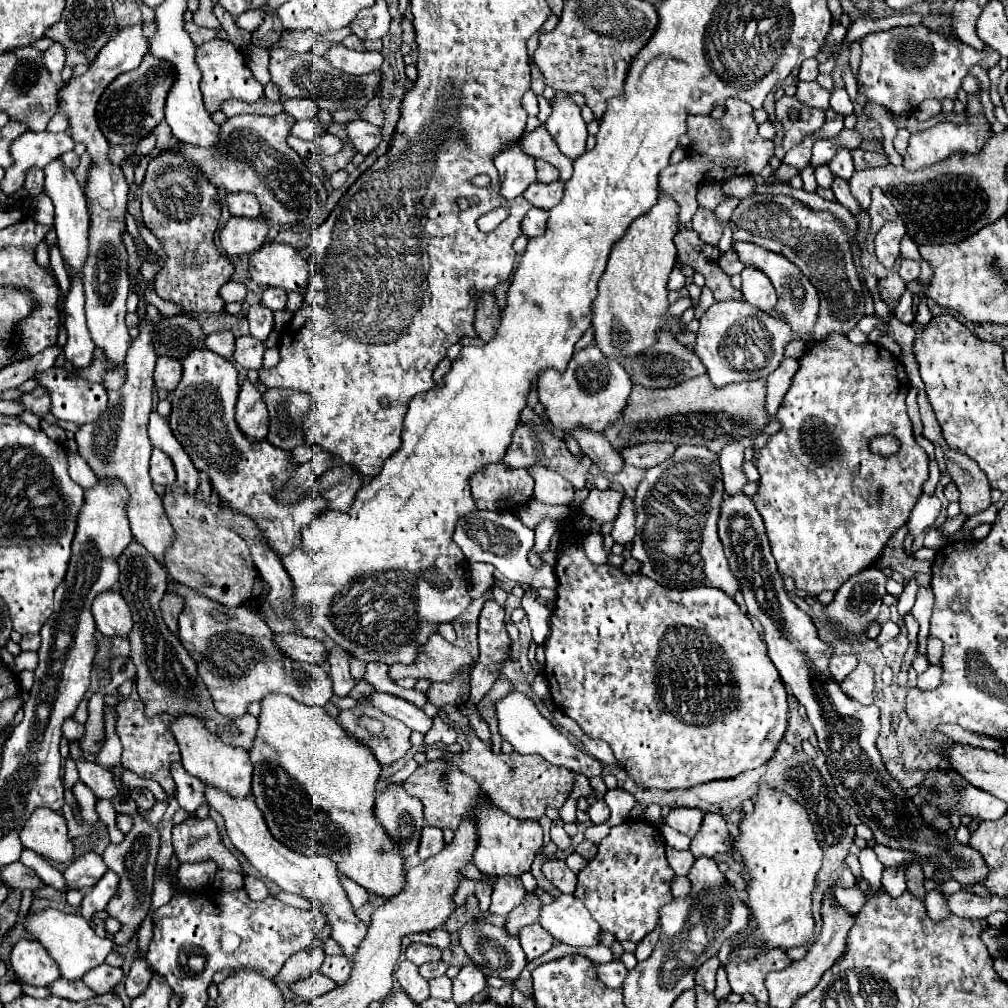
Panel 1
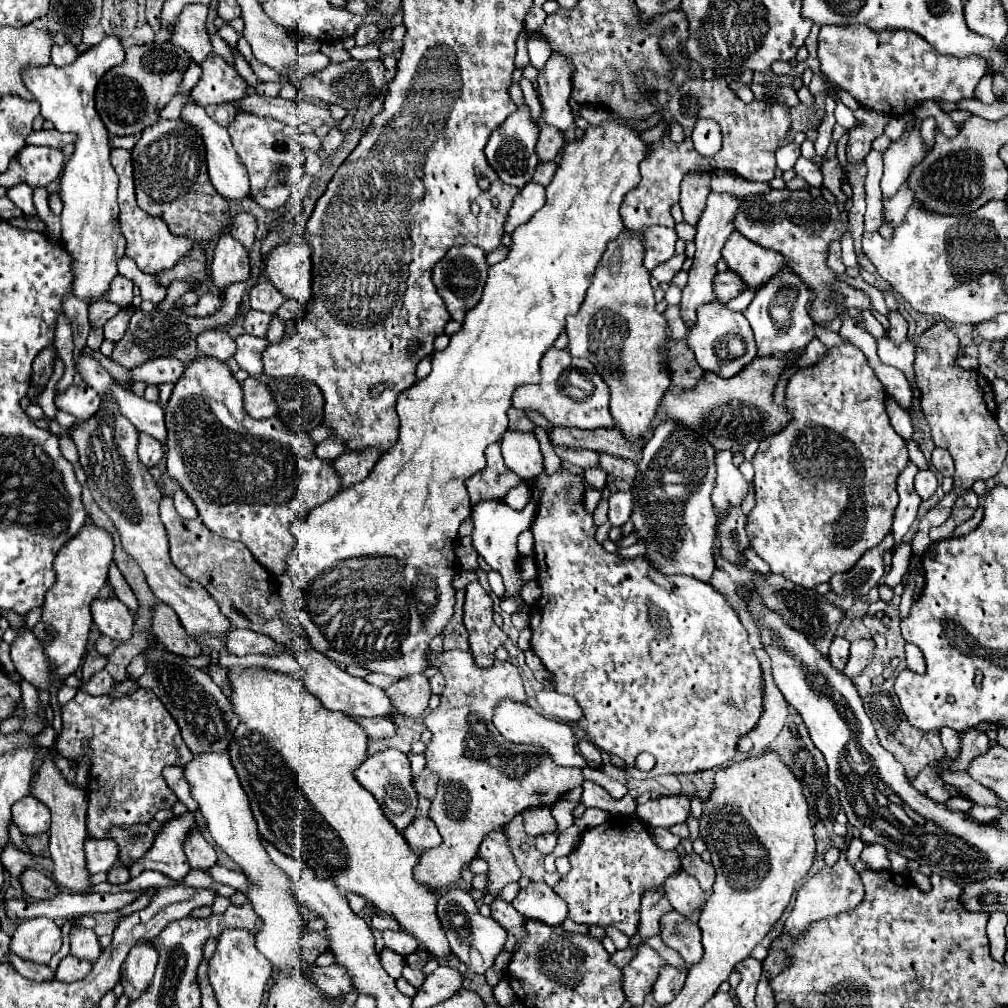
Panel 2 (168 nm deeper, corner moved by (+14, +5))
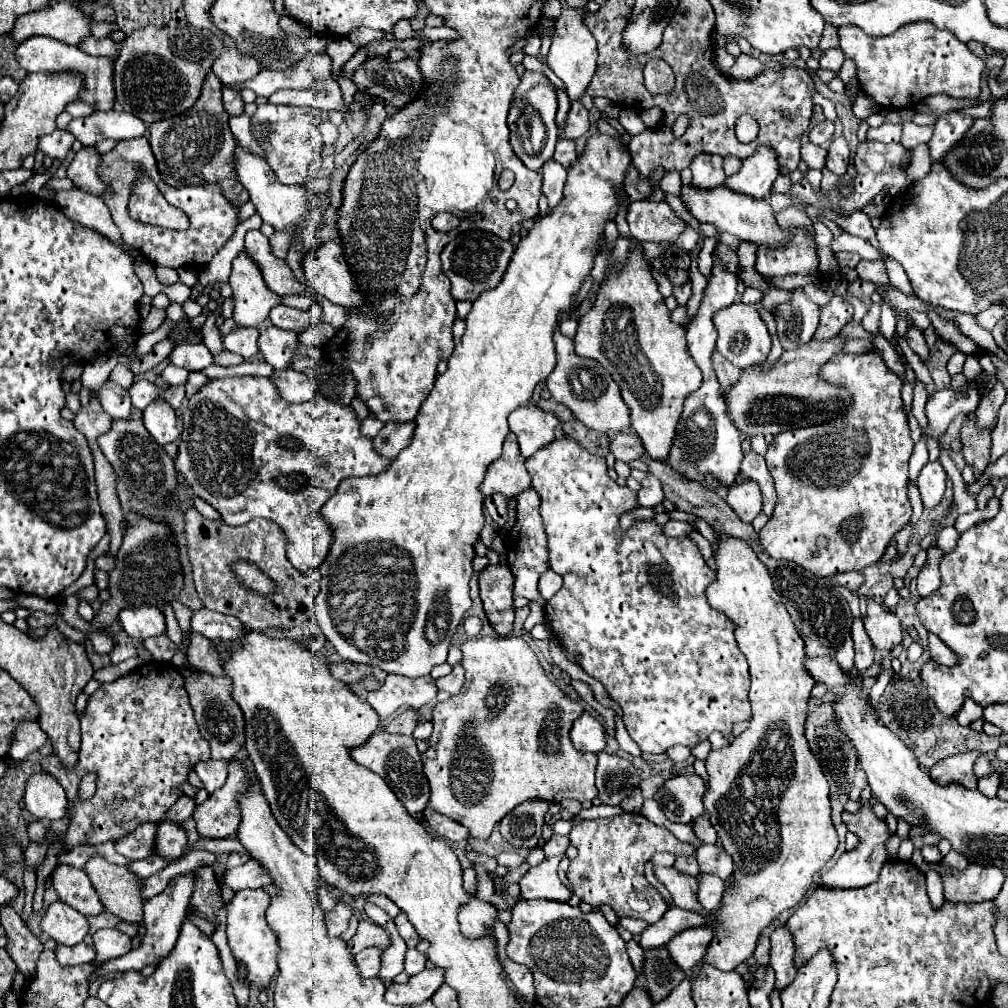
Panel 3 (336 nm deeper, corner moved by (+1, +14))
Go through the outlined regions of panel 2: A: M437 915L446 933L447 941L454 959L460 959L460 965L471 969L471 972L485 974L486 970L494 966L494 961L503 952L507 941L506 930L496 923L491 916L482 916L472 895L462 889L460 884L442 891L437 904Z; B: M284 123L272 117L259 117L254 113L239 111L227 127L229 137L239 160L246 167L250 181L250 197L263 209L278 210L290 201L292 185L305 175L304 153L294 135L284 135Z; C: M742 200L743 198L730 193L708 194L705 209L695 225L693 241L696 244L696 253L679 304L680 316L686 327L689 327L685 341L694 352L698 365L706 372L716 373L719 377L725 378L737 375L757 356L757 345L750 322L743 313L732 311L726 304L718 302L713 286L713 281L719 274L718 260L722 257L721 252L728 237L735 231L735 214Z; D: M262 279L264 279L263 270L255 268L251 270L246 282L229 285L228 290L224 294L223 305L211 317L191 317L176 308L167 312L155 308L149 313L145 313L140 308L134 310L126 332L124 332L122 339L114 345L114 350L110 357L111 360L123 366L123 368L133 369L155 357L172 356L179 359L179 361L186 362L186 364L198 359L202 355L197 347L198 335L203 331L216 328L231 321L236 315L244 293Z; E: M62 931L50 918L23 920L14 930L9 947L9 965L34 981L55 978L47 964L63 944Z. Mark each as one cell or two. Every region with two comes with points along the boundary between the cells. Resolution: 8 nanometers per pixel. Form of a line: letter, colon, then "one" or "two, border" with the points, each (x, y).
A: one
B: one
C: two, border (716, 300), (701, 304), (696, 309), (696, 319), (689, 328)
D: one
E: two, border (9, 950), (23, 959), (33, 960), (46, 965)

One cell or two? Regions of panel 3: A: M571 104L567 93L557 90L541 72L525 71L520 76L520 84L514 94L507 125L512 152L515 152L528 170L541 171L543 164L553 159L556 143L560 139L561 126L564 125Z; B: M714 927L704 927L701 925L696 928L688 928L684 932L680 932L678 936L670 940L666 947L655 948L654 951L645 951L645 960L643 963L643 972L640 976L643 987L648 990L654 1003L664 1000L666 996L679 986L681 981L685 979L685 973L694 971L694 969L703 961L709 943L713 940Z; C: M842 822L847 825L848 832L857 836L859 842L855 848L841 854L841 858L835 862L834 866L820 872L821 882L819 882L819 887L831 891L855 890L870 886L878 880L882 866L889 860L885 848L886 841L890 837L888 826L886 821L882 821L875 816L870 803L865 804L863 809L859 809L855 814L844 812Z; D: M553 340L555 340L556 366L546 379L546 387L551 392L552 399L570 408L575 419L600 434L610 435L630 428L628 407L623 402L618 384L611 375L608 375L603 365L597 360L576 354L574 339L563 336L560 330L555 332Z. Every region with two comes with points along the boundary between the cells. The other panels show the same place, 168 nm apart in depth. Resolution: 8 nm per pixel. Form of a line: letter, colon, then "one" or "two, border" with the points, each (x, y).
A: two, border (556, 89), (557, 109), (555, 121), (560, 126)
B: two, border (666, 946), (670, 958), (684, 973)
C: one
D: one

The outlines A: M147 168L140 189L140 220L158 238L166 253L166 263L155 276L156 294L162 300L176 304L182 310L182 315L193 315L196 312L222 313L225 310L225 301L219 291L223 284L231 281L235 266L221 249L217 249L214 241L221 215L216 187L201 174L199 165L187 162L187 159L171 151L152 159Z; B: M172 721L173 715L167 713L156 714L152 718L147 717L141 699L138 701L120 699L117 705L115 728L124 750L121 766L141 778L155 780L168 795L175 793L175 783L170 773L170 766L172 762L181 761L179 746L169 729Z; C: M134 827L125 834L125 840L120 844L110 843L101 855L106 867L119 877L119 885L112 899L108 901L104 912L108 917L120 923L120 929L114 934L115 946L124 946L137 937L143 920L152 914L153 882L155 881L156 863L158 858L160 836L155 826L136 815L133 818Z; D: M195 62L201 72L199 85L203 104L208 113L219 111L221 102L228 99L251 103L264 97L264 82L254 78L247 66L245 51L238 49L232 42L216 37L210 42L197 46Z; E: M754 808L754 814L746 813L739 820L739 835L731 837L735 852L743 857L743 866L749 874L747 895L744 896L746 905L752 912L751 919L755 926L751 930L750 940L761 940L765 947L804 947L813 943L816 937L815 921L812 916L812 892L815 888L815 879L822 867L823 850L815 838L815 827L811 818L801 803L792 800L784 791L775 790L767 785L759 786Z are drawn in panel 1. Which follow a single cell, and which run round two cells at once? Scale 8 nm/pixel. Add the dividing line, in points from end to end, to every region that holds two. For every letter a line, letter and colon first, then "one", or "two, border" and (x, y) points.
A: one
B: one
C: one
D: one
E: one

